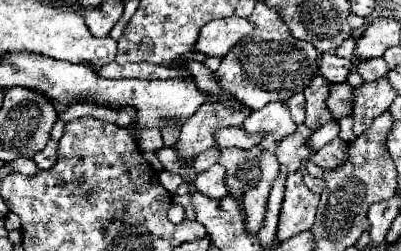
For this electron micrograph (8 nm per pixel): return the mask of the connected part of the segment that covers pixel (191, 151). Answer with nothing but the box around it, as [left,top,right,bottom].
[175,100,251,158]

